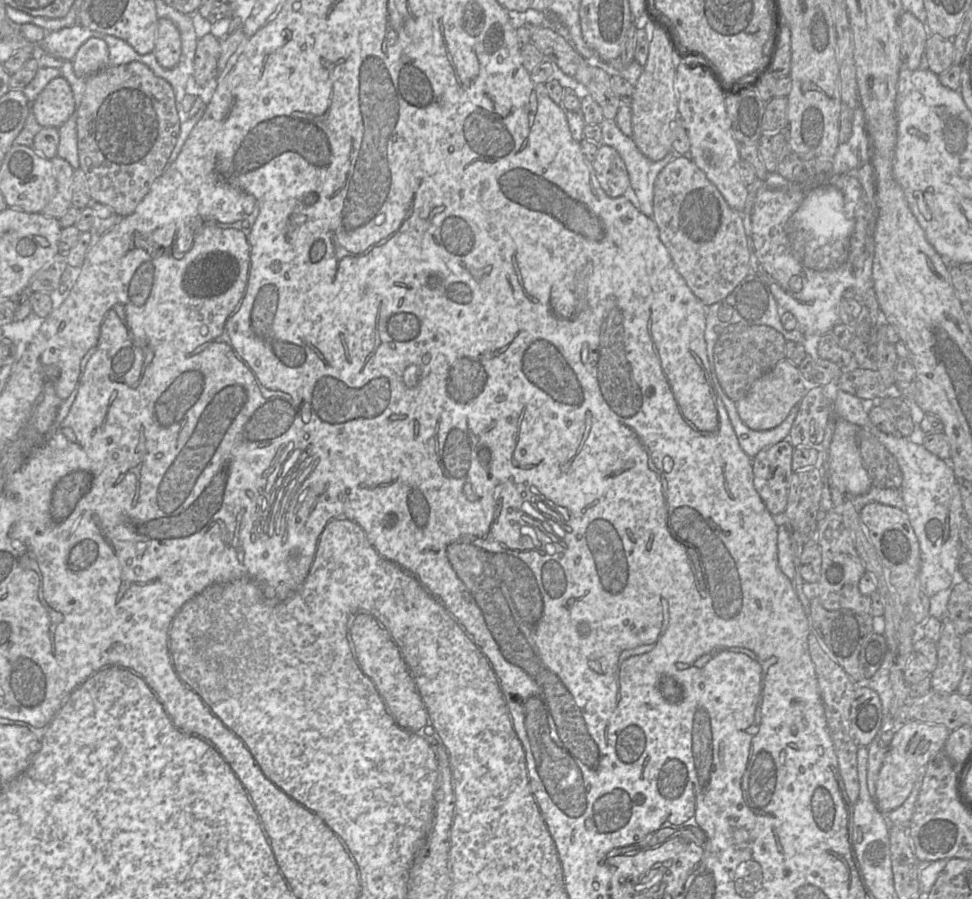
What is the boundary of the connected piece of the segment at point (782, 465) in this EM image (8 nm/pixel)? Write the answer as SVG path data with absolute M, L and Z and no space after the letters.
M783 440L751 458L754 488L773 516L786 508L793 451L794 447Z

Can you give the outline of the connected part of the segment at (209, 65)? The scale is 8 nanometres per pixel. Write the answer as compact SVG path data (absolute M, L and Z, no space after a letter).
M211 33L198 39L192 75L197 85L206 86L216 75L220 53L221 41Z

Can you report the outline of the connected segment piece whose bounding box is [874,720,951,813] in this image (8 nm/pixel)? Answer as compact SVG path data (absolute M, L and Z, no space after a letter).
M917 720L908 721L897 728L875 783L874 800L882 813L889 813L905 802L912 791L918 771L944 748L950 732L943 725Z

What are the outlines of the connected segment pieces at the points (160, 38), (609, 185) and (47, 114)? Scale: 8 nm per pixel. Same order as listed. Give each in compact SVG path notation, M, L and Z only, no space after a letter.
M167 18L158 20L157 36L152 53L158 64L165 69L175 67L182 52L180 33L173 22Z
M600 144L592 170L603 193L610 198L621 198L630 186L626 165L612 147Z
M62 76L52 79L31 104L31 110L41 127L59 128L75 111L68 81Z

